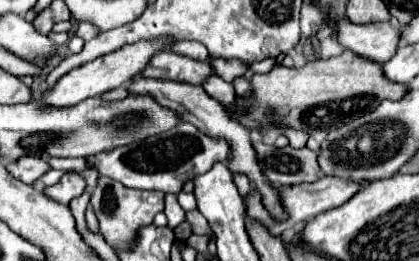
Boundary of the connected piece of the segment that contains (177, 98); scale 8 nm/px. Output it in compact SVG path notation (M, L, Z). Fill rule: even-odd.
M136 74L130 84L128 84L128 92L134 96L144 96L150 94L154 96L154 100L172 110L178 112L182 116L184 122L194 124L198 130L214 136L214 138L224 138L230 142L232 148L232 158L230 158L230 170L232 172L244 172L250 182L258 188L258 192L262 192L262 198L266 200L266 208L270 208L270 212L274 212L274 216L282 216L282 208L278 208L278 192L274 192L274 188L270 186L270 182L266 180L266 176L262 176L262 172L258 172L258 164L256 164L256 156L254 156L254 148L250 144L250 130L244 128L242 124L238 124L238 120L234 120L218 100L210 98L202 86L194 86L194 84L186 84L186 82L174 82L174 80L156 80L156 78L146 78L142 74Z

